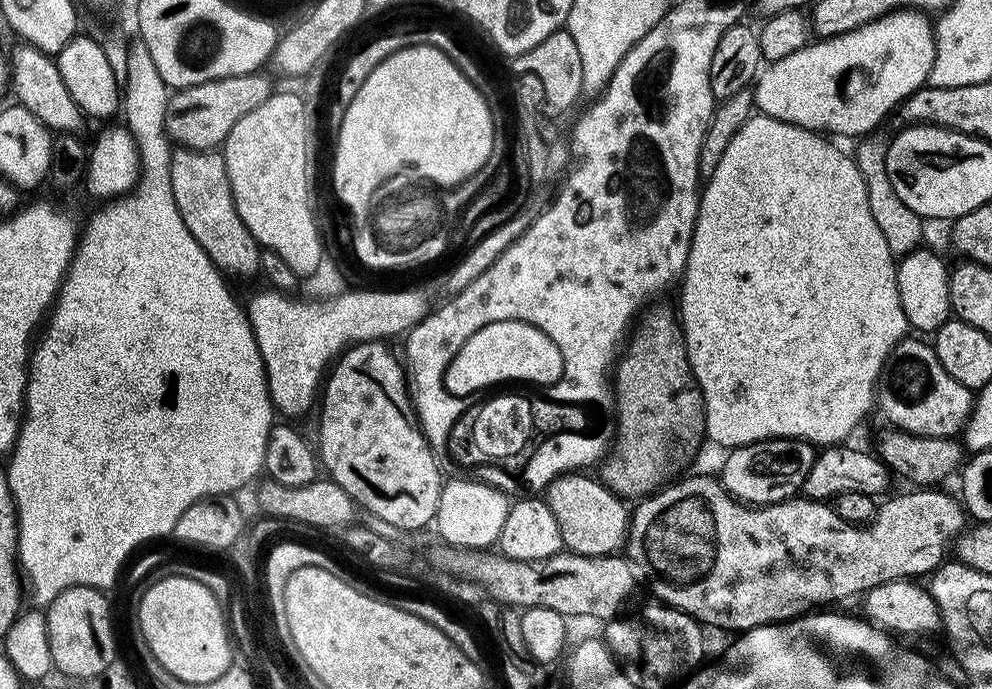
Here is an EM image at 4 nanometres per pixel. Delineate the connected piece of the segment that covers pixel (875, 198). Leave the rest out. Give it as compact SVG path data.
M883 124L874 131L868 132L867 135L861 137L855 144L856 150L852 152L852 157L855 164L858 166L859 173L863 175L863 180L866 182L867 198L869 199L870 214L874 217L874 222L877 223L882 236L886 239L886 244L890 247L890 252L898 258L902 258L912 251L915 251L921 245L922 234L924 232L925 223L923 217L910 210L902 198L894 191L894 186L891 185L890 176L886 172L886 154L889 152L889 146L892 144L892 137L894 135L893 129L888 128L889 125Z

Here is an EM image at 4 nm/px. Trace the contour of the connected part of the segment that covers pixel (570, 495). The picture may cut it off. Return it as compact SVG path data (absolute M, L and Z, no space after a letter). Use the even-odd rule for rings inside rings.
M569 472L567 476L560 476L554 482L550 482L546 489L546 499L548 505L550 506L550 511L554 513L554 518L558 518L558 530L562 530L562 542L564 543L564 548L570 552L576 552L580 556L611 556L613 554L619 553L621 549L625 547L628 538L628 521L630 519L630 508L621 497L617 496L615 492L611 492L603 482L599 479L593 478L591 480L591 475L581 474L580 472Z

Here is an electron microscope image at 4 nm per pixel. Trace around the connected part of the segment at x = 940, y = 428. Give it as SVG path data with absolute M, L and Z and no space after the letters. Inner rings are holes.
M912 339L900 340L888 355L876 389L876 404L884 411L887 423L902 432L912 432L915 436L959 437L972 415L973 389L954 382L954 378L946 374L927 339Z

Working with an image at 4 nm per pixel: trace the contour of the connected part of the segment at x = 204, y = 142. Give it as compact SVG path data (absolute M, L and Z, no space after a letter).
M259 71L247 72L241 76L227 76L173 91L168 97L168 116L164 120L169 141L189 148L219 149L230 130L234 130L238 118L246 118L250 110L258 110L262 102L274 95L271 82L260 75L264 74Z

